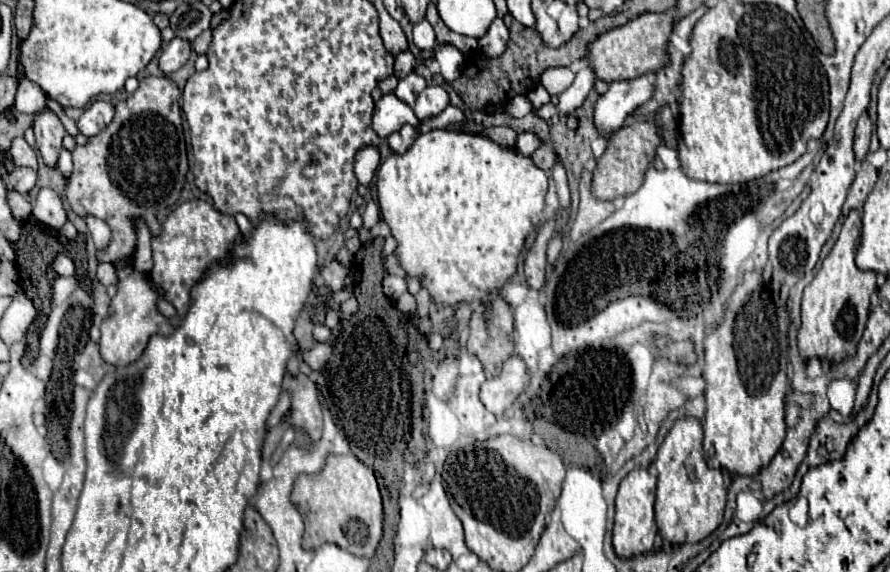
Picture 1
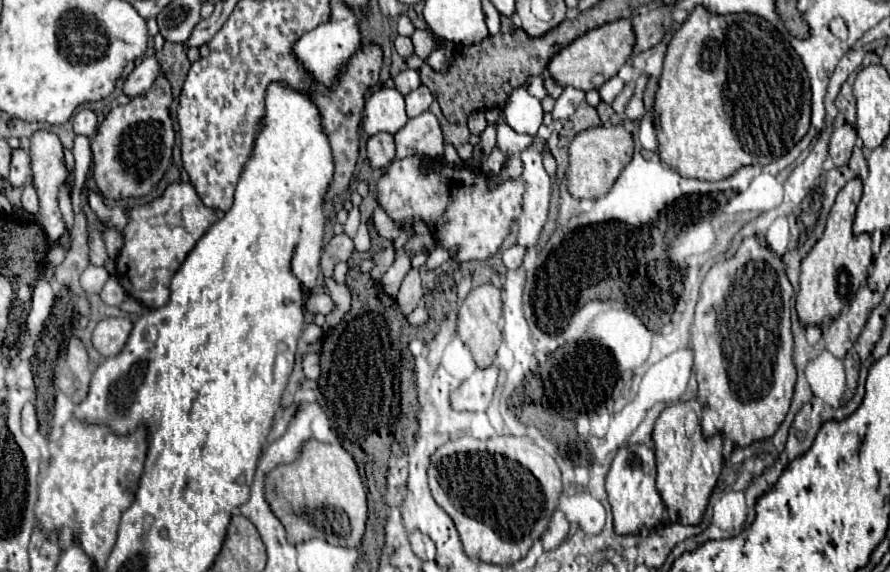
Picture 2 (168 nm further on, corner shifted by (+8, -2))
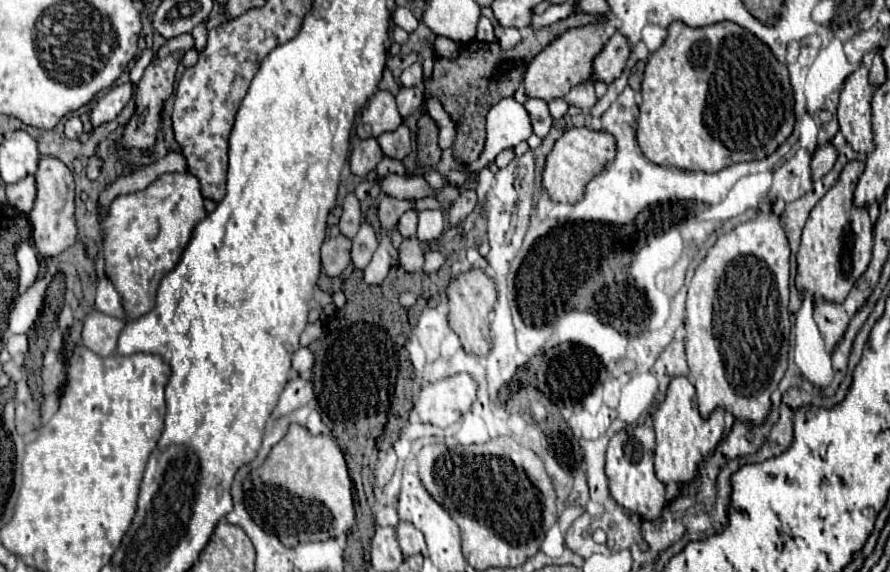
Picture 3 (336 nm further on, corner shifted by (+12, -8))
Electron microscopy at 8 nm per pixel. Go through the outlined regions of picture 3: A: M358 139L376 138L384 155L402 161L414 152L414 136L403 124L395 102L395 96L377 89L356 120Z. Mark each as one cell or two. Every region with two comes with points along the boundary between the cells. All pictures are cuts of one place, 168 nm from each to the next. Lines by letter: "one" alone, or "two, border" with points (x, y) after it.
A: two, border (402, 124), (391, 131), (383, 131), (375, 137)

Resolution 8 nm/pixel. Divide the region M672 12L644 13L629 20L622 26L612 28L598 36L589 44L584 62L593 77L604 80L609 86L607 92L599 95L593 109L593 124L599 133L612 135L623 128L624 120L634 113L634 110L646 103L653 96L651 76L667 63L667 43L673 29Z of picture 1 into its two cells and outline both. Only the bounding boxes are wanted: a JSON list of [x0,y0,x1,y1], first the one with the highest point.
[[584,12,673,85],[593,74,653,135]]

